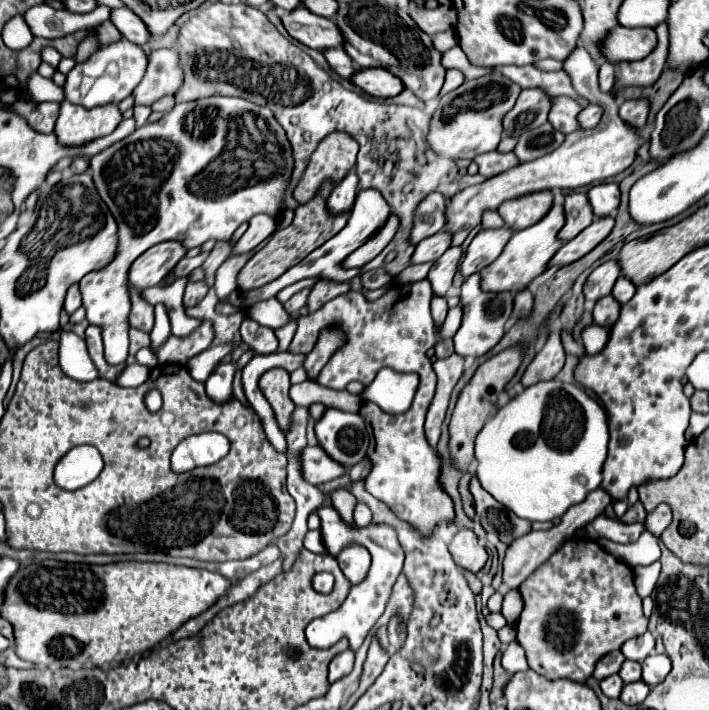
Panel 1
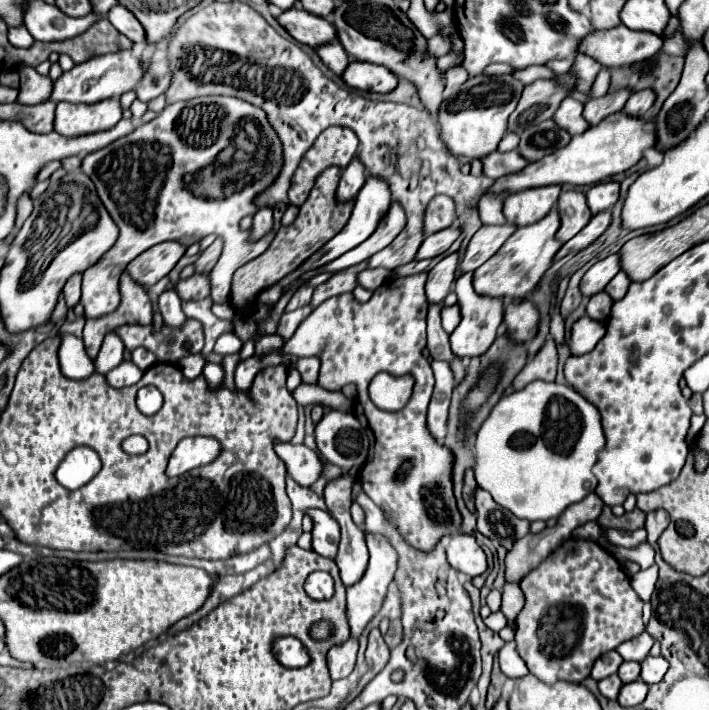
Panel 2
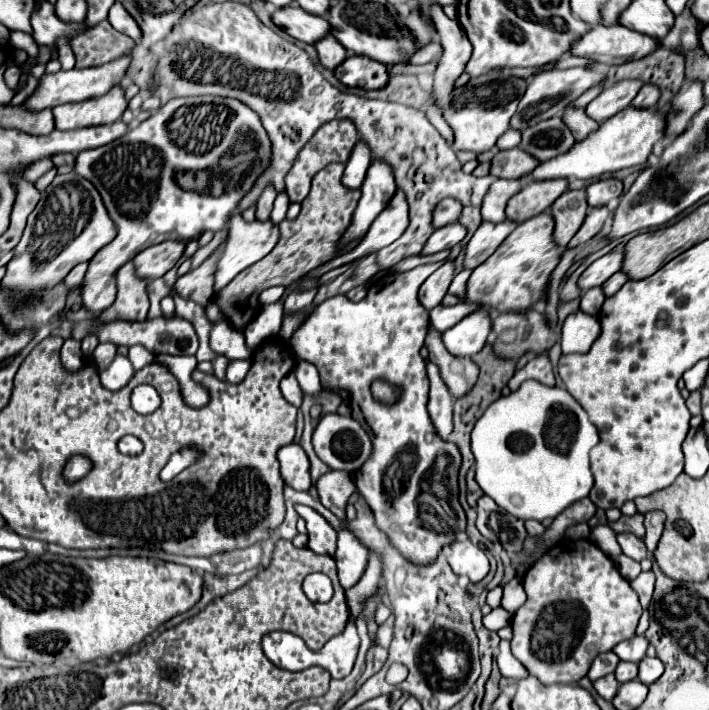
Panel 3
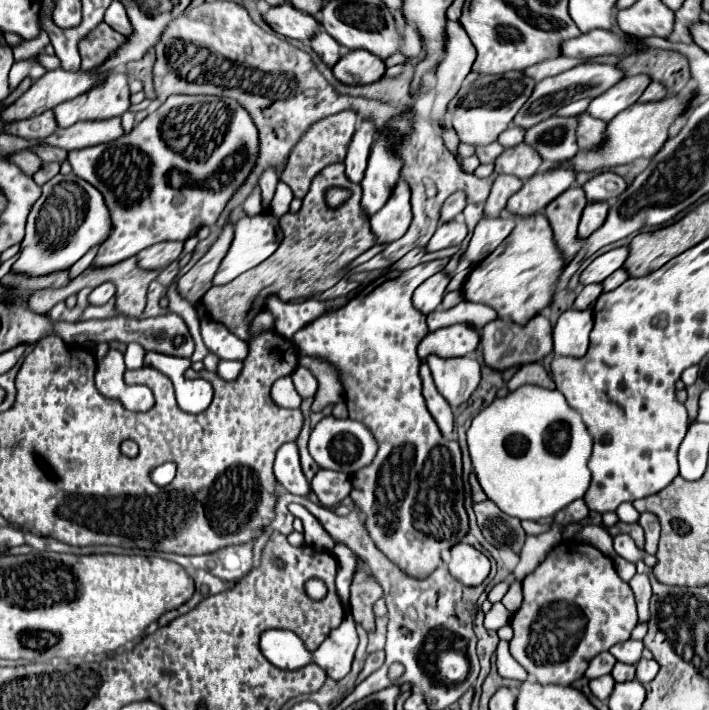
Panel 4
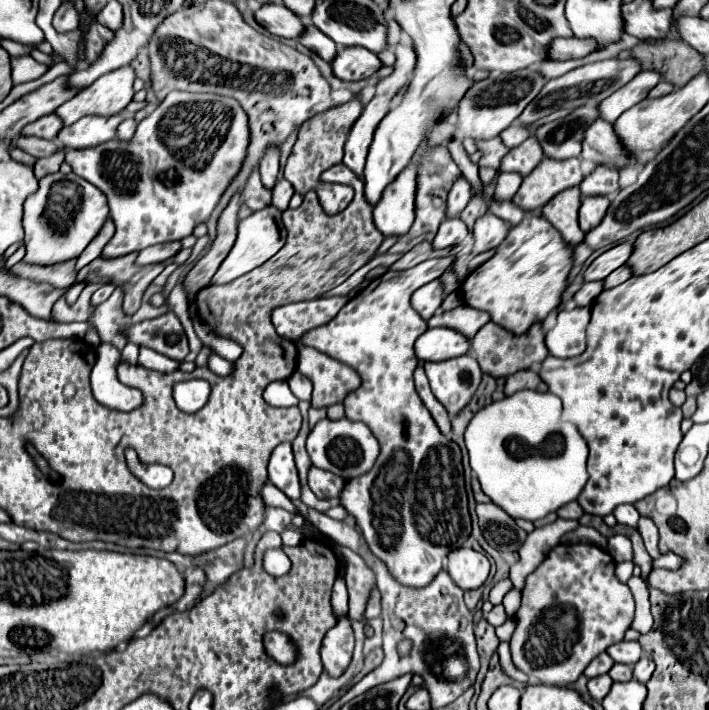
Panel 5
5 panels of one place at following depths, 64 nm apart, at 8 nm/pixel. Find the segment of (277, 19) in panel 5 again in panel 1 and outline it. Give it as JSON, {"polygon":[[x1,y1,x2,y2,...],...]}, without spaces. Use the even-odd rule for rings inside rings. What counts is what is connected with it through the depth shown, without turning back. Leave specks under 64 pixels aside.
{"polygon":[[300,6,288,14,282,16,282,24,288,30,288,34,298,40,300,44,314,48,314,50,328,50,342,46,342,36,336,24,328,18,320,18,312,14,308,8]]}

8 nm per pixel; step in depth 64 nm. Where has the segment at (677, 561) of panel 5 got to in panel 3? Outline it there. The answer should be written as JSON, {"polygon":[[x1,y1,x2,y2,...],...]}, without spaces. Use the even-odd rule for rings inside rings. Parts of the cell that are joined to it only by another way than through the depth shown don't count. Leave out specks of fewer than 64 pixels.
{"polygon":[[618,534,618,544,620,544,620,548,622,548,622,552,628,556,628,558,632,558,632,560,644,560,644,558,650,558,648,556,648,550,646,550,646,546,644,546,644,540,636,540,636,536,632,536,632,534]]}

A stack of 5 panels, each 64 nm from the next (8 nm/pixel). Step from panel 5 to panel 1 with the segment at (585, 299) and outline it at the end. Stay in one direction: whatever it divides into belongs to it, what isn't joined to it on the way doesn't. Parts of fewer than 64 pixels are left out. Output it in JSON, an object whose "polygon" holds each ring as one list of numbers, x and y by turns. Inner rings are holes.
{"polygon":[[604,296,594,304,592,316,596,318,596,324,612,328,612,322,616,322,616,316,620,312,620,304,612,300,612,296]]}

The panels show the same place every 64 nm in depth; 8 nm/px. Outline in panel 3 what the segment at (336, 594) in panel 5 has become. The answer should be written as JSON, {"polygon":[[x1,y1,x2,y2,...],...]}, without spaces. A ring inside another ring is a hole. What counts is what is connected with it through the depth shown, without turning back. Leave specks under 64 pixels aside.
{"polygon":[[338,532,338,548,336,548,334,560,338,566,340,586,344,590,348,590,360,580,360,576,368,564,368,552,352,536,352,532]]}

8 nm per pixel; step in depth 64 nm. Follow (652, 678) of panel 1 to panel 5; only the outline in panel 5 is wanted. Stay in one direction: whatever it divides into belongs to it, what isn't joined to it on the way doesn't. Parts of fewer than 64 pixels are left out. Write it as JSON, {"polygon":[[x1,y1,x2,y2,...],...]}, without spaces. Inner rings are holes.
{"polygon":[[642,656,642,658,636,662,634,670,632,670,634,680,638,680,638,682,642,682,642,684,646,684,646,682,650,680,652,672,654,672,654,664,652,664,652,660,650,660,648,656]]}

